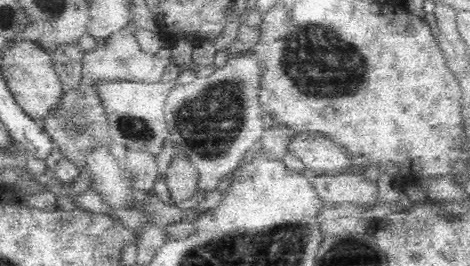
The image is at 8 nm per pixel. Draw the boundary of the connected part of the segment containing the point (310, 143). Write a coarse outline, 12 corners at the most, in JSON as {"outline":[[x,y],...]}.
{"outline":[[316,132],[291,135],[288,151],[309,175],[346,174],[346,146]]}

